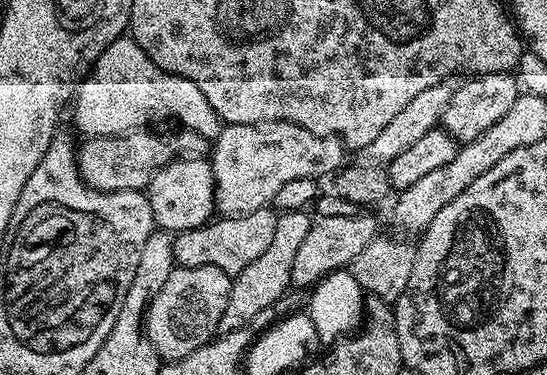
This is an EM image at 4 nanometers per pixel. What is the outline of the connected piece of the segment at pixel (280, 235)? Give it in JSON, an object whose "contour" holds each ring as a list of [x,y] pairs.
{"contour":[[[307,210],[282,211],[277,214],[270,246],[233,278],[230,297],[226,301],[226,313],[222,313],[220,322],[224,331],[249,326],[254,317],[262,313],[262,309],[274,305],[292,287],[294,256],[298,254],[298,245],[302,245],[306,233],[310,233],[313,222],[313,216]]]}

